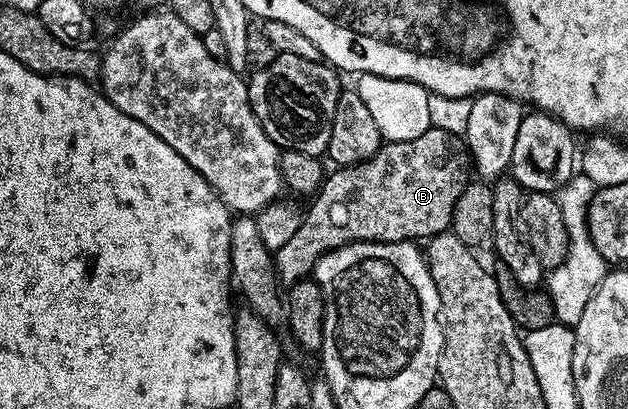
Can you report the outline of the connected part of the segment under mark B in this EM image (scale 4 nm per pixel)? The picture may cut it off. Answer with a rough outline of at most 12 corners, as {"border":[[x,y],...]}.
{"border":[[430,128],[325,176],[274,250],[281,286],[351,241],[427,239],[469,185]]}

